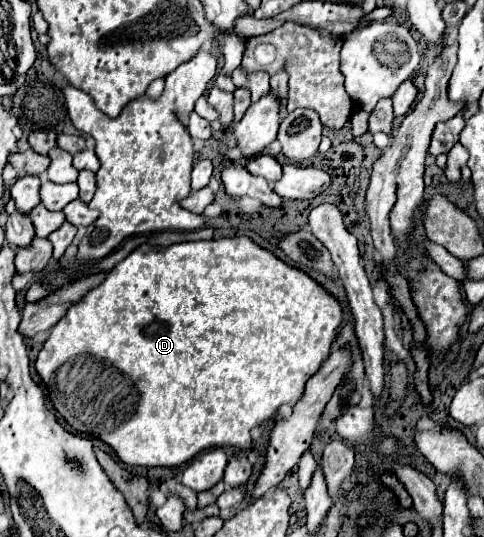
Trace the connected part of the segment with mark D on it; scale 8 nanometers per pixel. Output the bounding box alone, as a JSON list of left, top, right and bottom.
[36,237,342,467]

